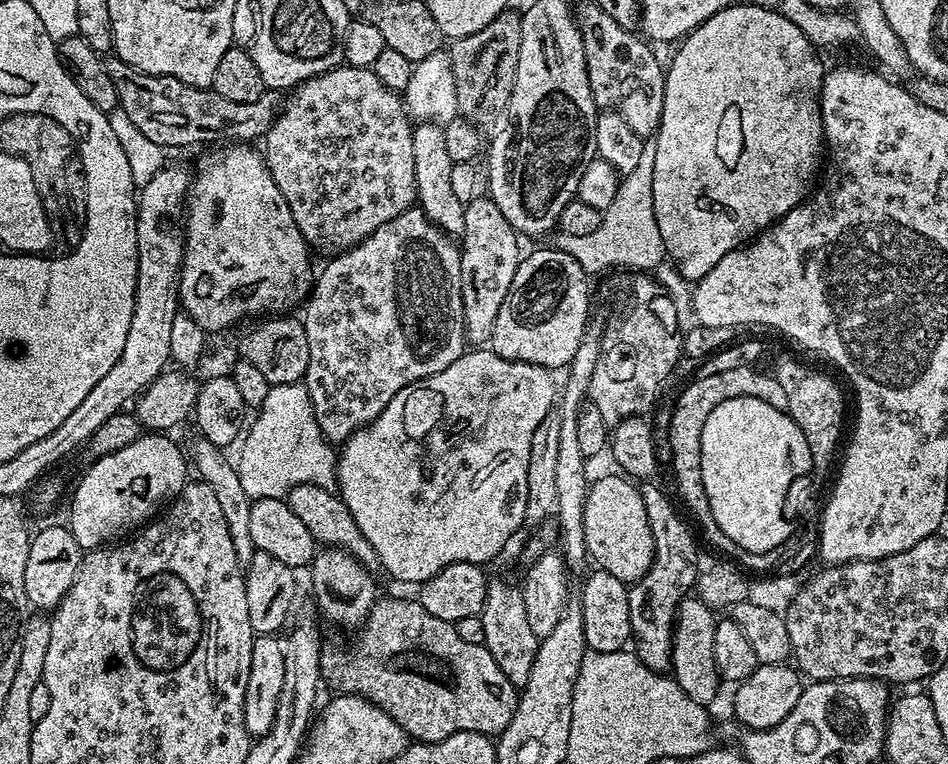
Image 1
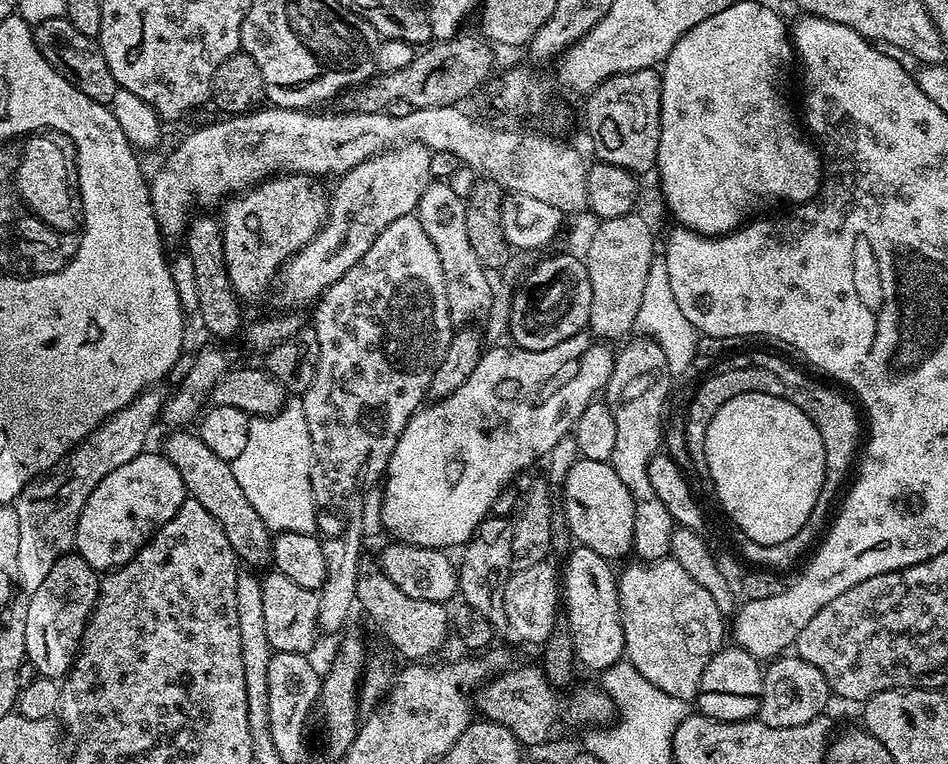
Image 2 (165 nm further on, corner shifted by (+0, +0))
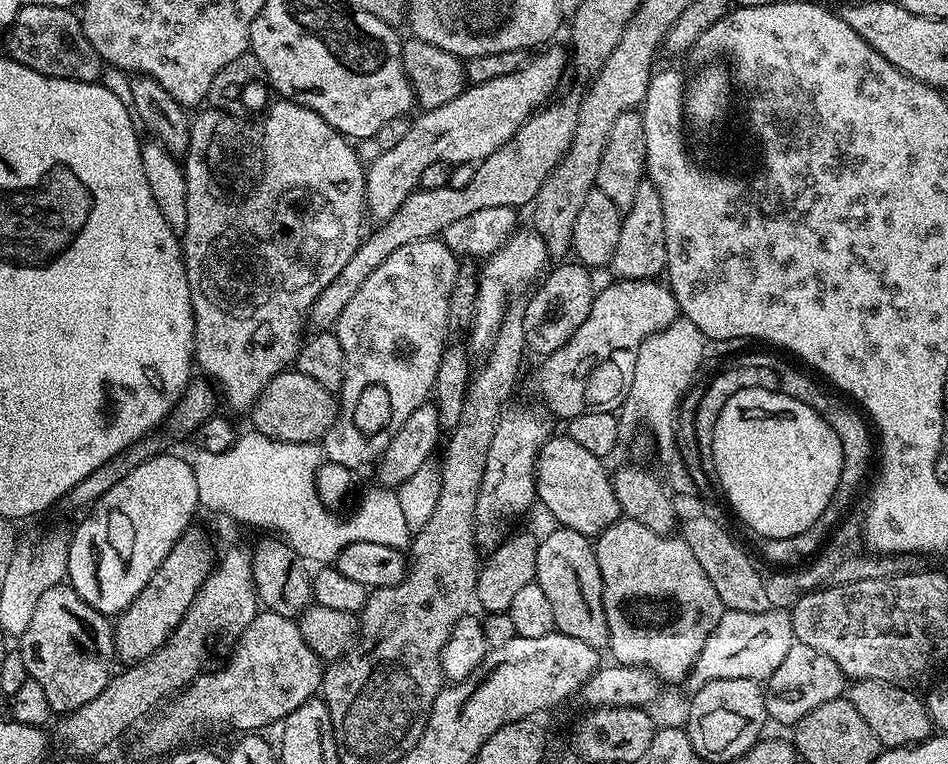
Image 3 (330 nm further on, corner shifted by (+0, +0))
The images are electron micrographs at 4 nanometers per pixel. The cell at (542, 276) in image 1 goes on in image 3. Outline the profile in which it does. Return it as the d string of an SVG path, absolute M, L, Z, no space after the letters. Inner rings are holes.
M579 262L571 263L558 265L552 273L549 271L539 281L540 289L529 298L528 304L523 305L526 345L531 351L533 348L534 351L541 352L539 355L544 358L561 348L590 314L594 299L593 273Z

